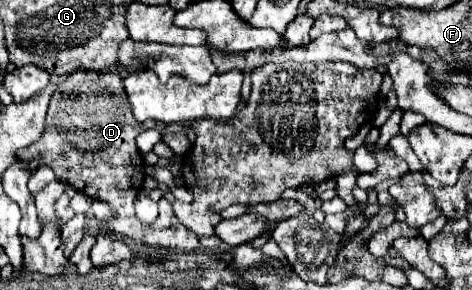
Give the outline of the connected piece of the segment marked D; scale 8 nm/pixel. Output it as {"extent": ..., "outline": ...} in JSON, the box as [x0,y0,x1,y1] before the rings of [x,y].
{"extent":[17,71,200,253],"outline":[[[74,71],[64,85],[58,85],[54,95],[74,95],[70,97],[52,97],[48,115],[46,115],[46,129],[42,137],[32,145],[20,150],[17,158],[23,161],[30,161],[40,158],[44,165],[51,165],[52,171],[56,173],[56,179],[62,183],[76,183],[78,189],[92,197],[106,201],[114,213],[112,219],[106,221],[106,227],[112,233],[124,235],[136,243],[150,245],[150,247],[162,247],[162,249],[174,249],[174,251],[186,251],[192,253],[200,247],[198,237],[188,231],[180,221],[176,221],[176,215],[172,211],[172,205],[162,197],[162,207],[160,207],[160,217],[152,225],[140,223],[140,219],[134,213],[134,201],[142,189],[142,183],[146,179],[142,155],[136,147],[136,135],[146,129],[144,123],[138,123],[132,117],[132,109],[128,105],[128,97],[124,93],[124,83],[122,77],[116,73],[98,73],[98,71]]]}

